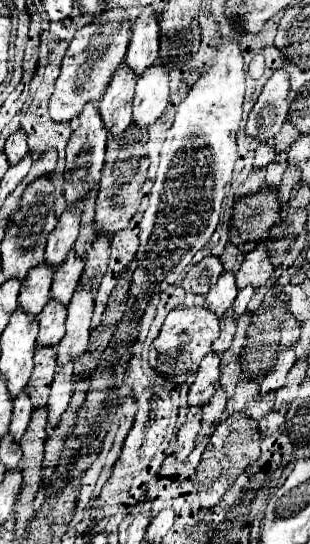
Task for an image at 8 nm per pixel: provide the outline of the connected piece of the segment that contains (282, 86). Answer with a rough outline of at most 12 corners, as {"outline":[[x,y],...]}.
{"outline":[[277,70],[245,132],[273,138],[289,112],[289,72]]}

